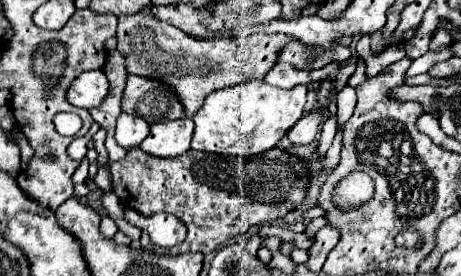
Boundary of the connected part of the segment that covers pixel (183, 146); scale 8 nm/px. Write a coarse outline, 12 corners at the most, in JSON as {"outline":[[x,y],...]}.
{"outline":[[193,121],[151,125],[141,149],[153,157],[189,151]]}

